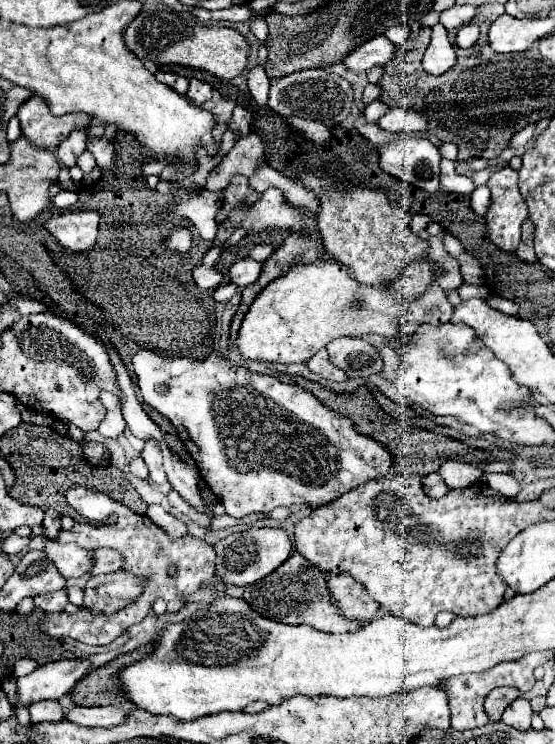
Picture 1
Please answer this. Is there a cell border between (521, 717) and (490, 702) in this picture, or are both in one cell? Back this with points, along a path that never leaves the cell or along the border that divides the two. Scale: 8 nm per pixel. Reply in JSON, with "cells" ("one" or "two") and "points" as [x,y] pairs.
{"cells":"two","points":[[501,720],[501,717],[503,716],[505,709],[509,707],[509,705],[520,696]]}

